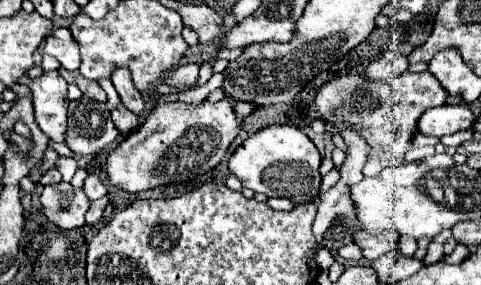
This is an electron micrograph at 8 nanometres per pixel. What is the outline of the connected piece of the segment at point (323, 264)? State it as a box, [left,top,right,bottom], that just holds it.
[315,247,335,269]

